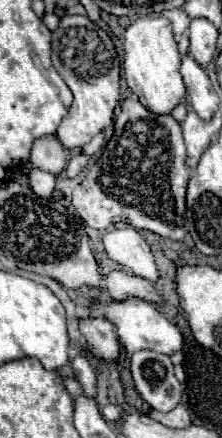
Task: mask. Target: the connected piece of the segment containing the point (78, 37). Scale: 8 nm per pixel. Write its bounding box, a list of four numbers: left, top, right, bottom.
[53,16,119,150]

